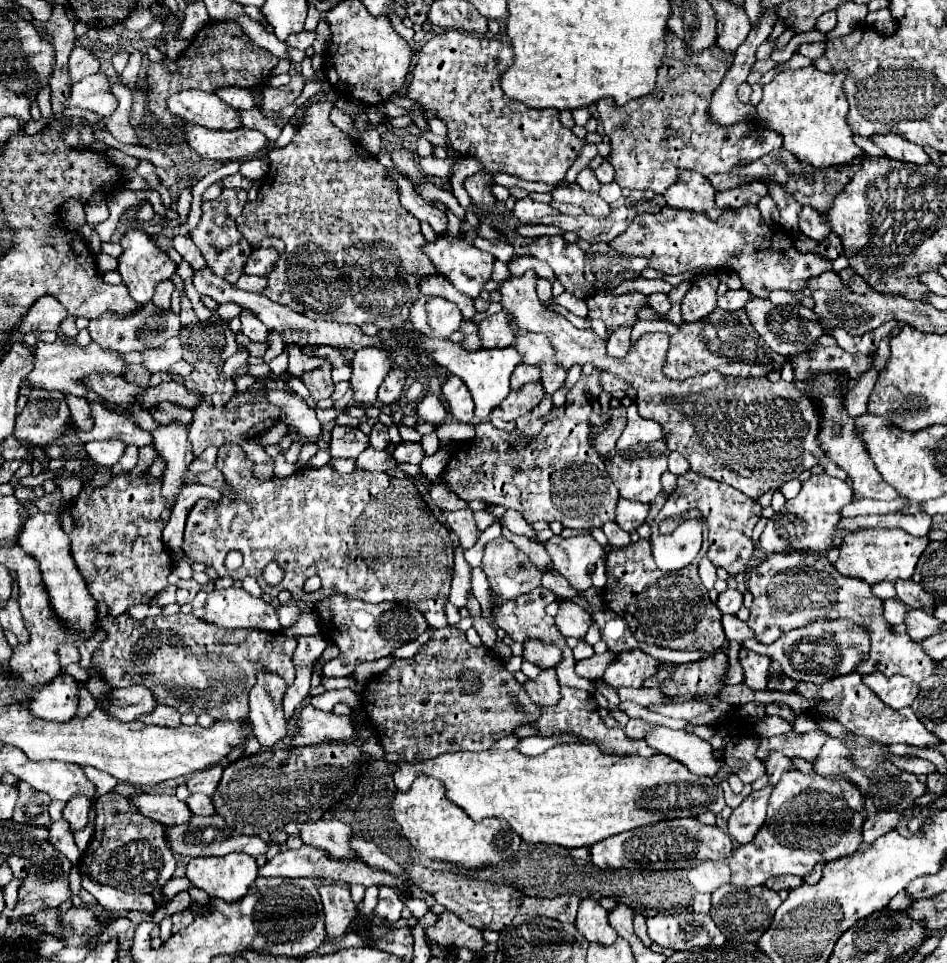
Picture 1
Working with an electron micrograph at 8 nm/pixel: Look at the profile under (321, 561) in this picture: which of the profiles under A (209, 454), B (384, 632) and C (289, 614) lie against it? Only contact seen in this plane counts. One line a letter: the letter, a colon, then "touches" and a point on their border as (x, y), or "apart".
A: touches (216, 457)
B: touches (378, 602)
C: touches (303, 604)

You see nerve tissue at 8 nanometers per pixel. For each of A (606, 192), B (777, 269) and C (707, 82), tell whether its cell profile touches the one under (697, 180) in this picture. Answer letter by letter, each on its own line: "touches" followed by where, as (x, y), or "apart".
A: apart
B: touches (701, 211)
C: touches (678, 177)

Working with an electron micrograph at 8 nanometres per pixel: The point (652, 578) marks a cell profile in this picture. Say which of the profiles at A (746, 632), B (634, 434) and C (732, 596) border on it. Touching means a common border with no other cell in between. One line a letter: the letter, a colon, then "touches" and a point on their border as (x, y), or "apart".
A: touches (722, 628)
B: apart
C: touches (719, 610)

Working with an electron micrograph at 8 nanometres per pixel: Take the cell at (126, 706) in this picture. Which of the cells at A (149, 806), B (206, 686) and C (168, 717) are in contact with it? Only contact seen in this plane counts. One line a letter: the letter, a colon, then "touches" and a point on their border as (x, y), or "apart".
A: apart
B: touches (143, 685)
C: touches (149, 713)

